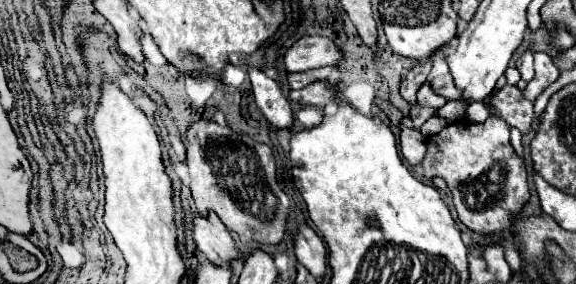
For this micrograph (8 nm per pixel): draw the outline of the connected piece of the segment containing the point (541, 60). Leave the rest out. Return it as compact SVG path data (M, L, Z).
M535 53L535 77L527 83L525 87L525 97L535 101L537 95L547 87L551 85L555 79L559 77L559 69L553 65L551 57L547 53Z

